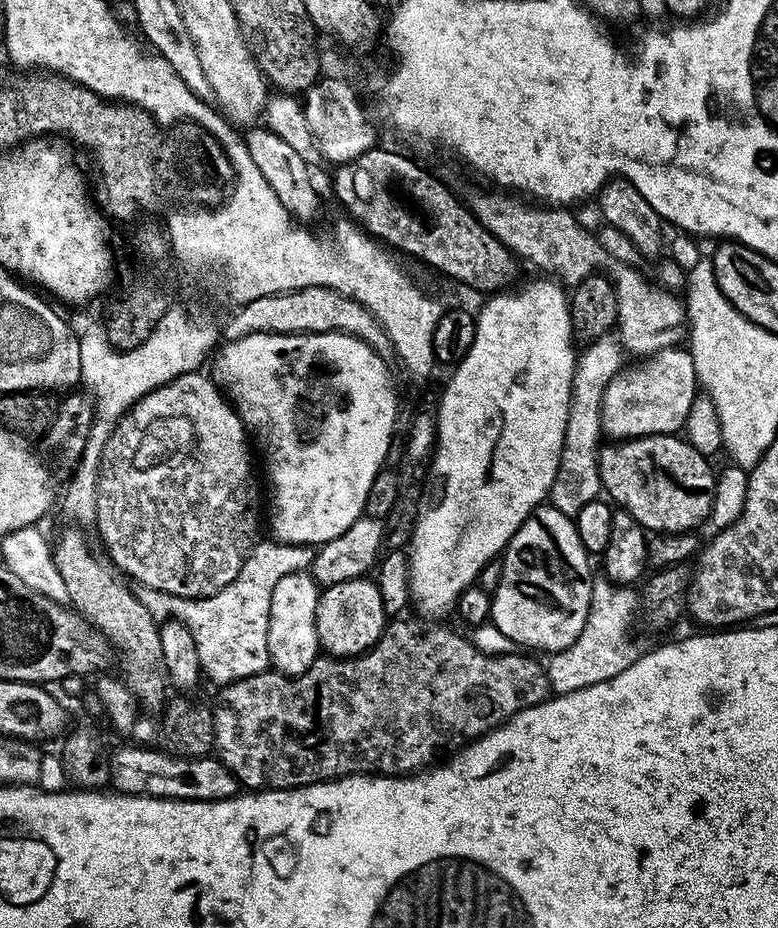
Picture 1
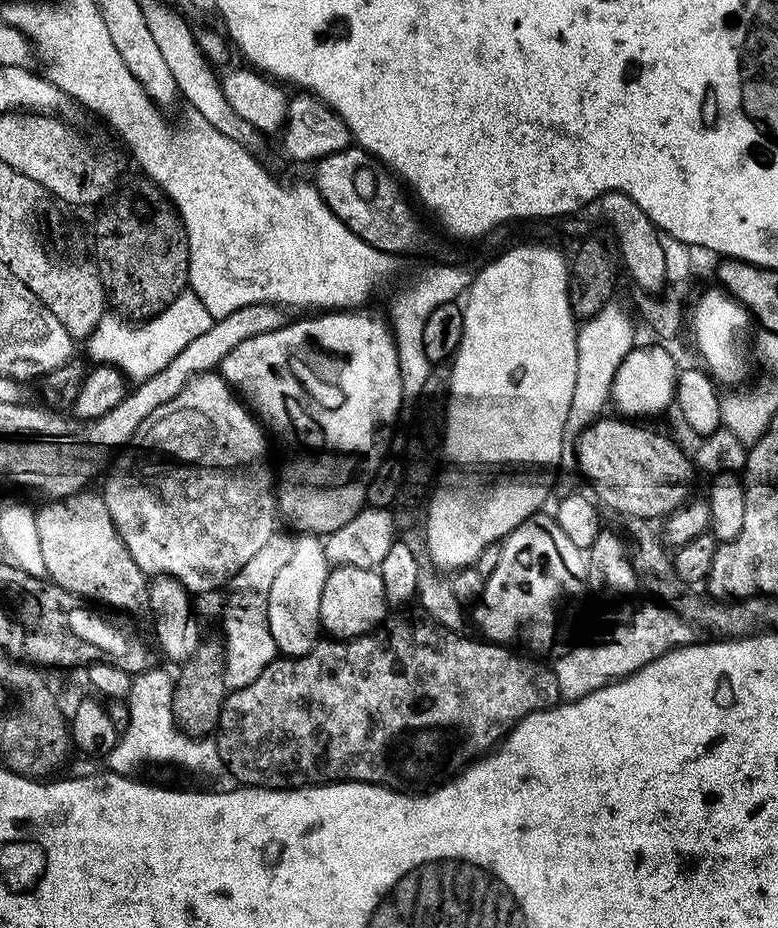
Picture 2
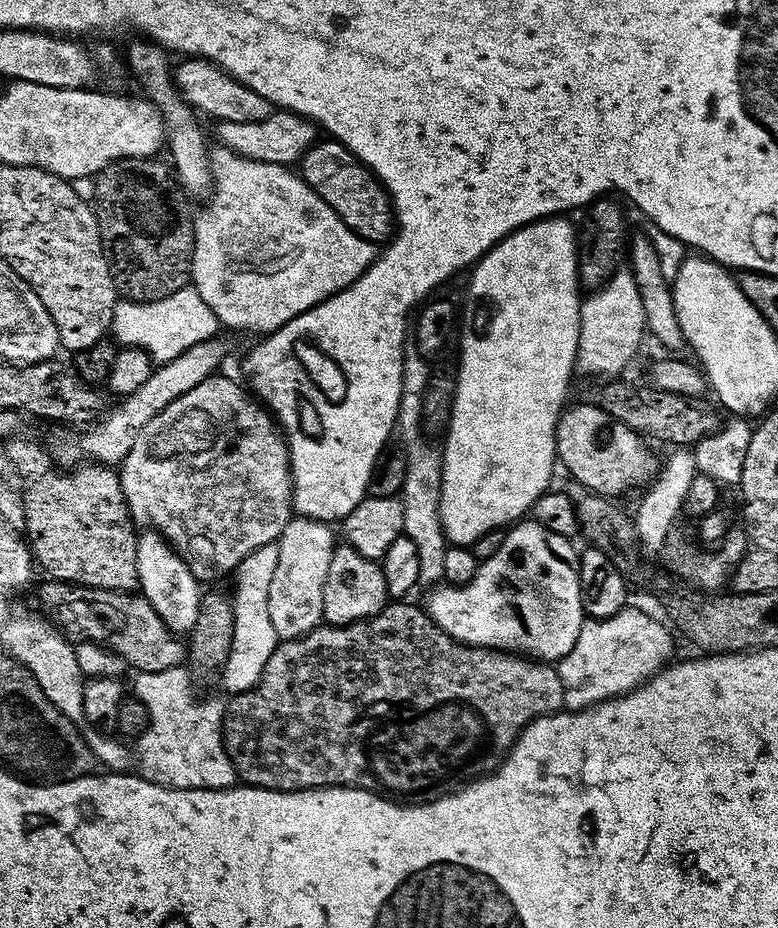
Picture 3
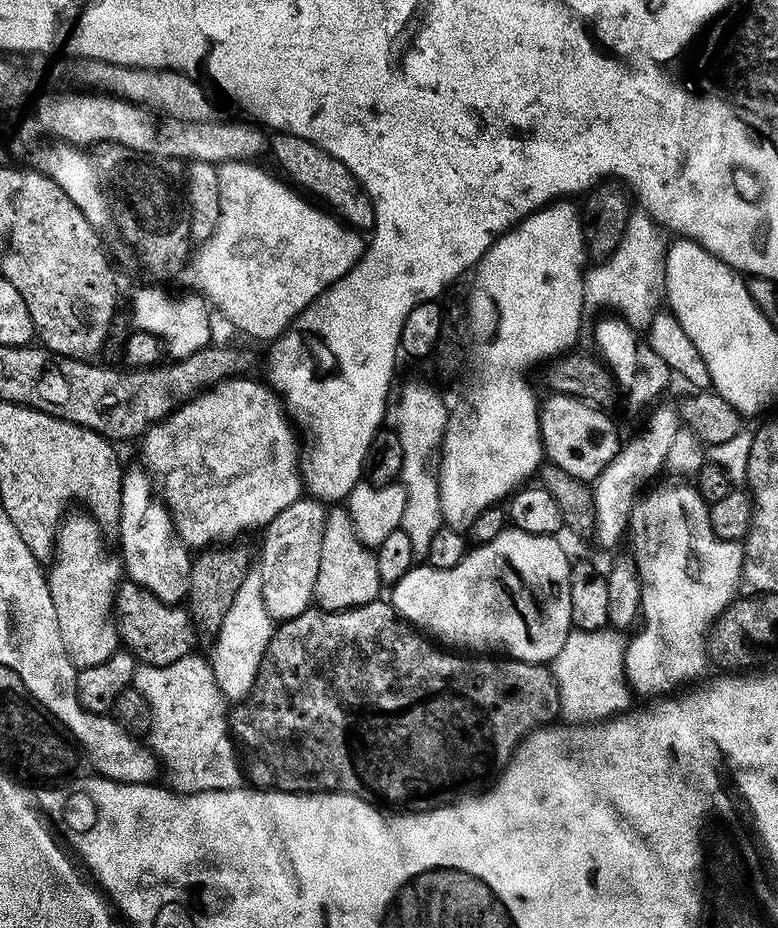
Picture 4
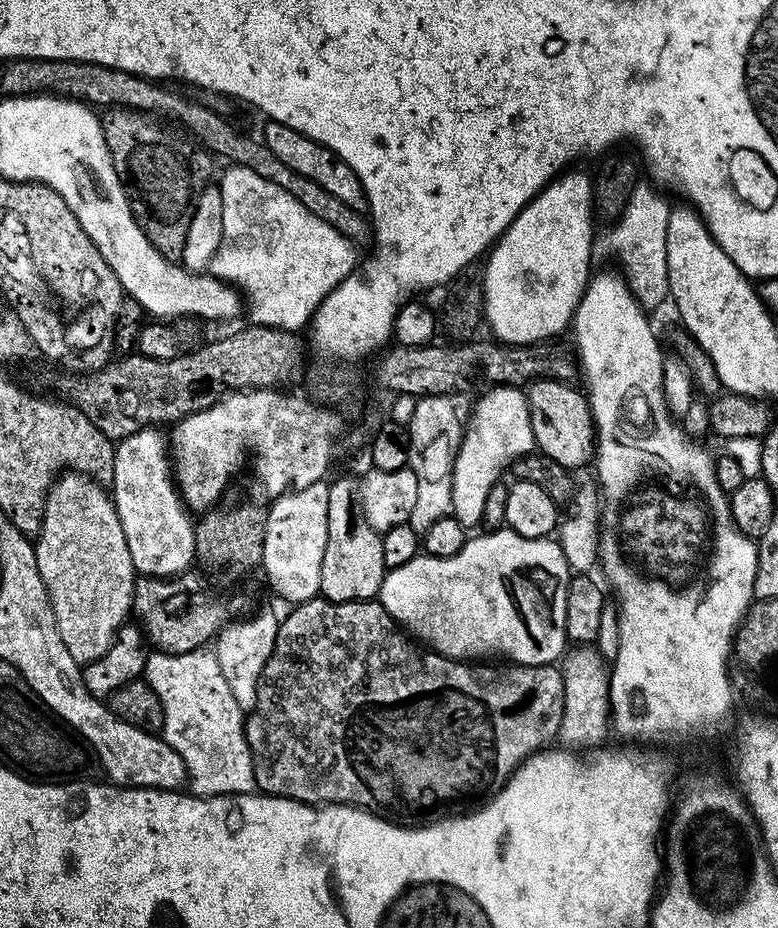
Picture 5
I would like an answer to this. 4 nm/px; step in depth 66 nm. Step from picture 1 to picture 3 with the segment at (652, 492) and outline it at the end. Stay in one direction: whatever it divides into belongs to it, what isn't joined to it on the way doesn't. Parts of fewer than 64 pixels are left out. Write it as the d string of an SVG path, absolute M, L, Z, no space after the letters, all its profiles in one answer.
M595 402L589 404L576 404L565 407L560 413L560 420L556 423L556 455L559 463L564 464L566 471L572 475L571 479L575 483L586 486L592 492L597 492L600 496L609 498L620 498L623 492L628 492L631 488L636 488L639 484L647 485L649 481L657 475L658 460L656 456L647 448L645 437L636 432L630 426L618 422L606 410L602 410Z

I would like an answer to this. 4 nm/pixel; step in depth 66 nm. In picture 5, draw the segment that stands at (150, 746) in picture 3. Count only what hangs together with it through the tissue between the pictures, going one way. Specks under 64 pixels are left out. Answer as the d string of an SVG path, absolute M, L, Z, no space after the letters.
M208 648L180 653L151 651L143 679L162 702L163 740L187 767L187 787L197 798L249 795L256 788L253 758L244 734L244 713L224 678L215 651Z

